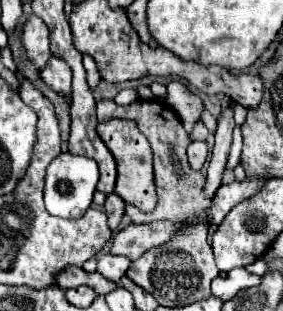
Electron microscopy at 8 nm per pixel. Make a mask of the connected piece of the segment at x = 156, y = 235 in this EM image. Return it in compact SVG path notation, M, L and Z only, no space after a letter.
M150 222L150 224L130 224L122 228L110 246L110 254L126 256L130 260L138 258L144 250L160 246L168 242L174 234L174 226L170 222Z

